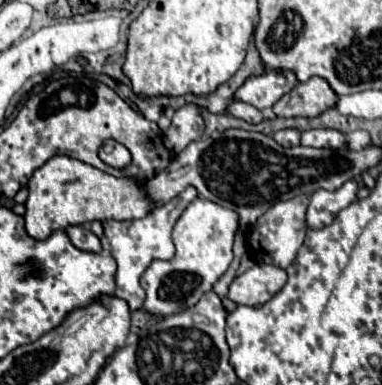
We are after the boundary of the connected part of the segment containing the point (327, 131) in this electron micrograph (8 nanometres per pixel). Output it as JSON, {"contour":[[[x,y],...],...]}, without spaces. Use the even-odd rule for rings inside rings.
{"contour":[[[331,128],[305,130],[301,134],[301,144],[313,146],[313,148],[341,148],[345,144],[345,134]]]}

